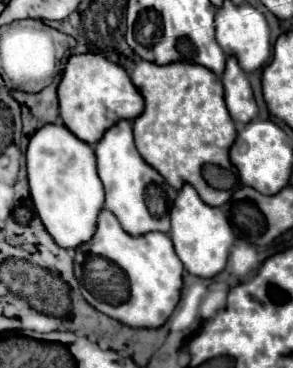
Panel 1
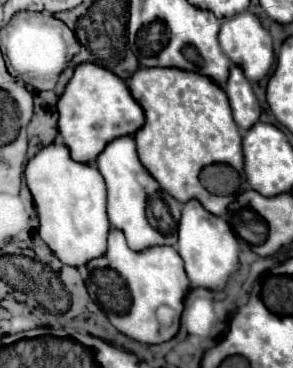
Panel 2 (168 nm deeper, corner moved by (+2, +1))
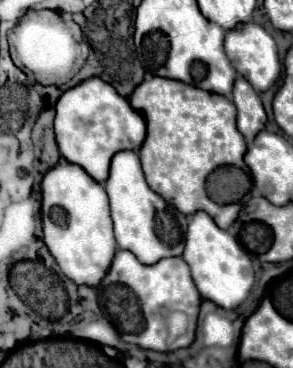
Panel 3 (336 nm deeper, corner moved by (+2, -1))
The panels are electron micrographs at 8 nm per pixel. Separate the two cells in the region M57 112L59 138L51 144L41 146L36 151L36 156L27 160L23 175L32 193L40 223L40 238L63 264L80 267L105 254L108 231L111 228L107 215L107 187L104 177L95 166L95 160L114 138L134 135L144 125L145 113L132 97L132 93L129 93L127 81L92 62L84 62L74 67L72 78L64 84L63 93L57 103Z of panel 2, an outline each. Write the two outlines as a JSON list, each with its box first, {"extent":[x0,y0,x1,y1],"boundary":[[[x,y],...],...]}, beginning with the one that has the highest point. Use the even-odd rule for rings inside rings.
[{"extent":[57,62,145,163],"boundary":[[[84,62],[74,67],[74,73],[64,84],[57,103],[59,138],[68,146],[74,160],[95,163],[98,154],[114,138],[134,135],[144,125],[145,113],[129,93],[127,81],[99,64]]]},{"extent":[23,138,111,267],"boundary":[[[57,138],[41,146],[36,156],[27,160],[23,175],[40,223],[38,234],[63,264],[80,267],[105,254],[111,228],[107,215],[107,187],[95,163],[74,160],[68,146]]]}]

